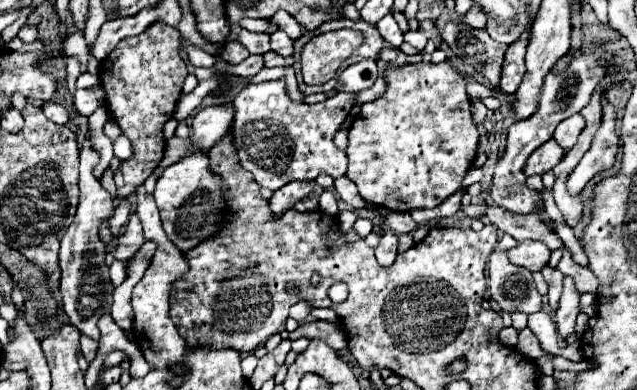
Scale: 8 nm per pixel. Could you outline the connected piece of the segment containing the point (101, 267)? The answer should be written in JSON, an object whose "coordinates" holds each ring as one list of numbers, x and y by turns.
{"coordinates":[[87,131,85,141,81,145,79,155,79,205,73,223,69,225,65,237,61,239,59,251,59,267,61,267,61,295,63,309,69,321,87,337,99,341,101,333,97,329,97,321,101,315,111,311,113,303,113,283,109,279,107,265,107,249,99,237,99,229,103,221,109,221,115,211,113,197,101,187,99,179,93,175,93,167,99,163,99,153,91,145,91,133]]}

